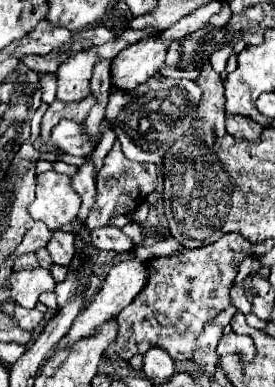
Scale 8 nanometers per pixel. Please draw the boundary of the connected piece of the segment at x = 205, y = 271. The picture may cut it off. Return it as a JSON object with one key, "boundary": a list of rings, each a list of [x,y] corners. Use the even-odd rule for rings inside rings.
{"boundary":[[[232,232],[210,246],[198,250],[182,248],[178,256],[150,260],[154,272],[146,288],[118,316],[116,354],[122,360],[130,360],[134,354],[144,354],[152,346],[158,346],[166,350],[174,362],[188,360],[196,348],[200,330],[230,306],[230,286],[238,274],[236,266],[250,254],[254,252],[252,248],[248,250],[248,240]]]}

